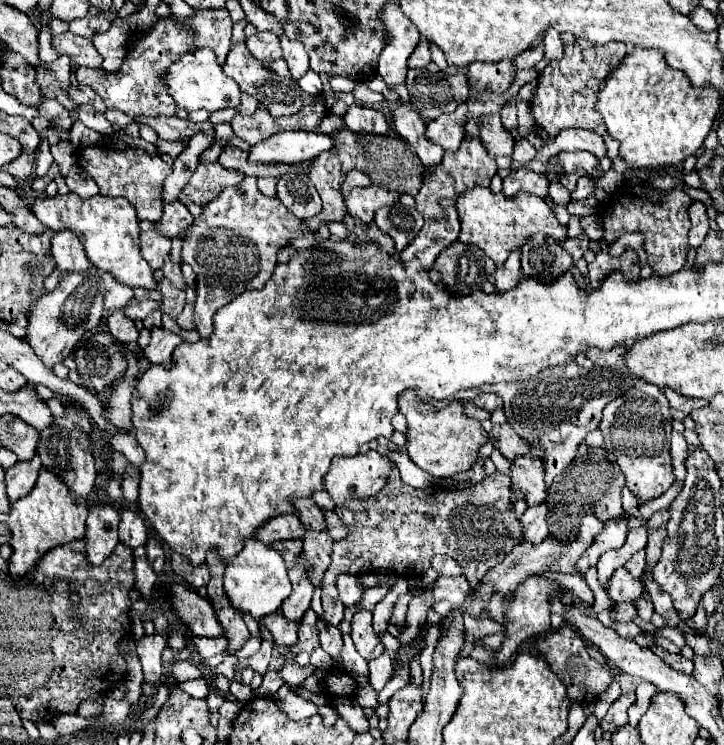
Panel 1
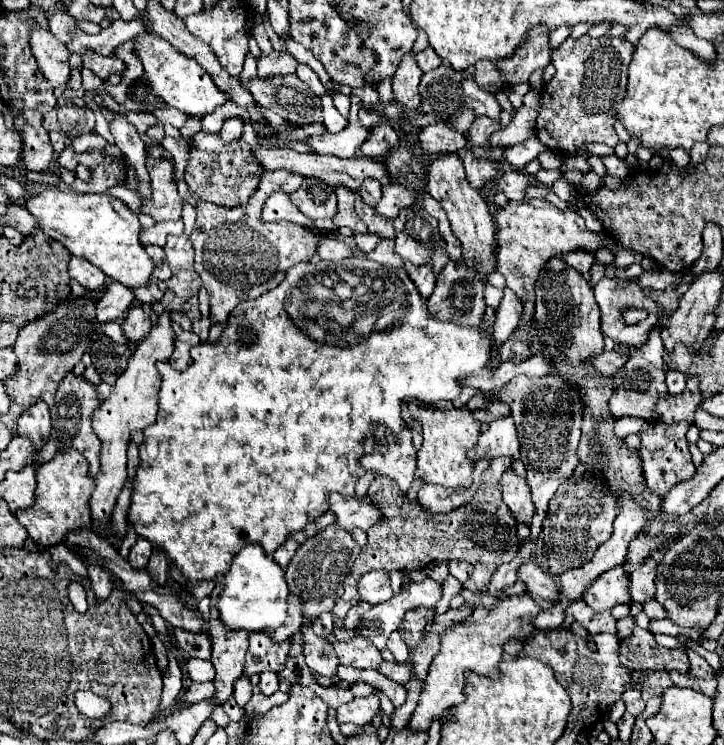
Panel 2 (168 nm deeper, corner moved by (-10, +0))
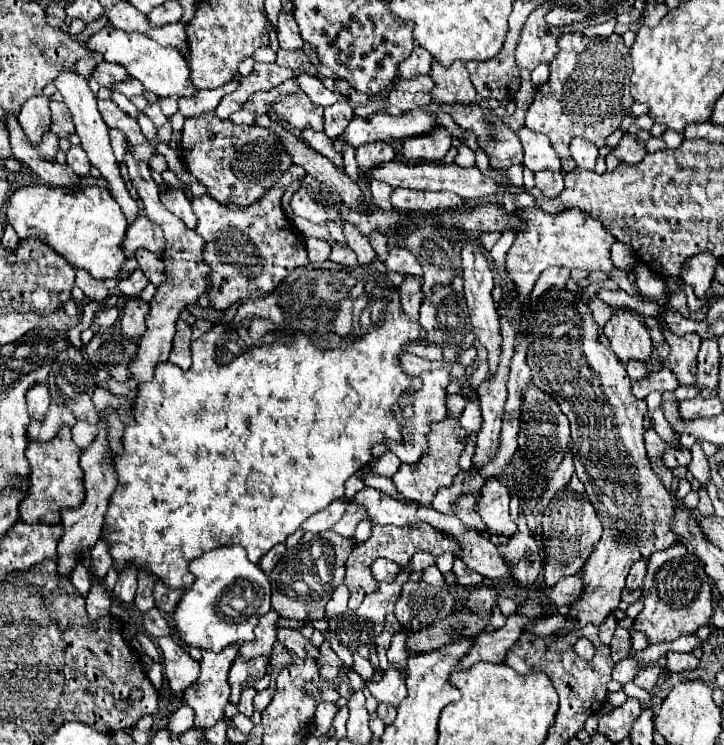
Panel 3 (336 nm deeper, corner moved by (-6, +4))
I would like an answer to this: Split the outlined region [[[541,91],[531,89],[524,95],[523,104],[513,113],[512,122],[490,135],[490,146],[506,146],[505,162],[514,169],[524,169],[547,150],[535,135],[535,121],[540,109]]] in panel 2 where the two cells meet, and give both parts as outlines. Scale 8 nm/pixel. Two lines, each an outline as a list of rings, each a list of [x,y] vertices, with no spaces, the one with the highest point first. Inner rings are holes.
[[[531,89],[524,95],[523,104],[513,113],[512,122],[490,135],[490,146],[513,146],[535,135],[535,121],[540,109],[541,91]]]
[[[534,135],[531,138],[523,140],[523,142],[506,147],[503,158],[514,169],[524,169],[531,160],[537,159],[544,150],[547,150],[546,145],[542,144],[537,136]]]

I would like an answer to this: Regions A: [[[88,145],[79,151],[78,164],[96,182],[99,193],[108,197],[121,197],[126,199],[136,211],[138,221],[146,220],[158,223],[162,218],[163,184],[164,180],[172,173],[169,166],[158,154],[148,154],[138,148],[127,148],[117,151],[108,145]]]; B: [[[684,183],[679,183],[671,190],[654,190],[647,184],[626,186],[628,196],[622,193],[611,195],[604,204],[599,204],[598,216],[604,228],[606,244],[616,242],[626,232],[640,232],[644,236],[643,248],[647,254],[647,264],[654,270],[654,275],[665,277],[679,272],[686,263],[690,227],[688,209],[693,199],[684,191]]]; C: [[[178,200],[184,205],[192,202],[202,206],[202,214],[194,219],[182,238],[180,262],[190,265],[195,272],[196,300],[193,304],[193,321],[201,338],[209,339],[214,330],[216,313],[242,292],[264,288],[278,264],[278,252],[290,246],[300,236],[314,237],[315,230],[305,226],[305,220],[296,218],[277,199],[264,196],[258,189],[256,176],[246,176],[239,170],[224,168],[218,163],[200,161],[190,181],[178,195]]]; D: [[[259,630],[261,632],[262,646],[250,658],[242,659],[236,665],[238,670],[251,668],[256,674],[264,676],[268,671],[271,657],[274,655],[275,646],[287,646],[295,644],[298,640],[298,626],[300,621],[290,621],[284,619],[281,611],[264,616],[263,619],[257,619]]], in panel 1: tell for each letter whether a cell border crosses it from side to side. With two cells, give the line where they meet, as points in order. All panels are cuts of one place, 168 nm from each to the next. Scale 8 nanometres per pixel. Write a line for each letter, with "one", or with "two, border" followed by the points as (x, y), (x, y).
A: one
B: one
C: two, border (246, 176), (240, 183), (235, 186), (226, 187), (215, 198), (202, 206)
D: two, border (262, 619), (261, 622), (269, 631), (271, 640), (275, 645)

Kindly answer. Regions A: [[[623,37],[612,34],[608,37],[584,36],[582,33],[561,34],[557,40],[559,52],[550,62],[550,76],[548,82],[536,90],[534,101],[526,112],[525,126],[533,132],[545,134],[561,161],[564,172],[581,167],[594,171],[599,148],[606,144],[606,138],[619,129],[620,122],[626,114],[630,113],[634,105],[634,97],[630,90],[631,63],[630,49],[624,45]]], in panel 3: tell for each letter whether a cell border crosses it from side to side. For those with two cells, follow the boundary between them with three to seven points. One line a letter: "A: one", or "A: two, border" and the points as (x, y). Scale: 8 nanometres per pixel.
A: two, border (598, 148), (583, 137), (574, 137), (569, 143), (569, 151), (572, 161), (577, 166)

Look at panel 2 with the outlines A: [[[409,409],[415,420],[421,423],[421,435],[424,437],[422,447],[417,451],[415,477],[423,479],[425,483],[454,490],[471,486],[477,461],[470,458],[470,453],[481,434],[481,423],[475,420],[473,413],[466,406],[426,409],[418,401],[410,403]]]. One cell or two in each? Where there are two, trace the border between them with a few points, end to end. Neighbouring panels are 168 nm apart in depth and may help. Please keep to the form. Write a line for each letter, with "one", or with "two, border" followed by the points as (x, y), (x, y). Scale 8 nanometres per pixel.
A: one

